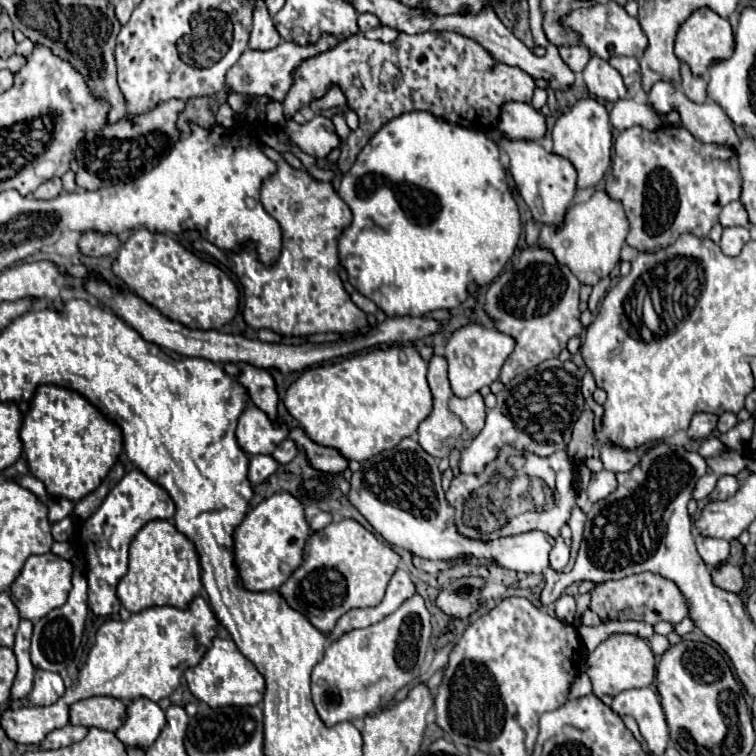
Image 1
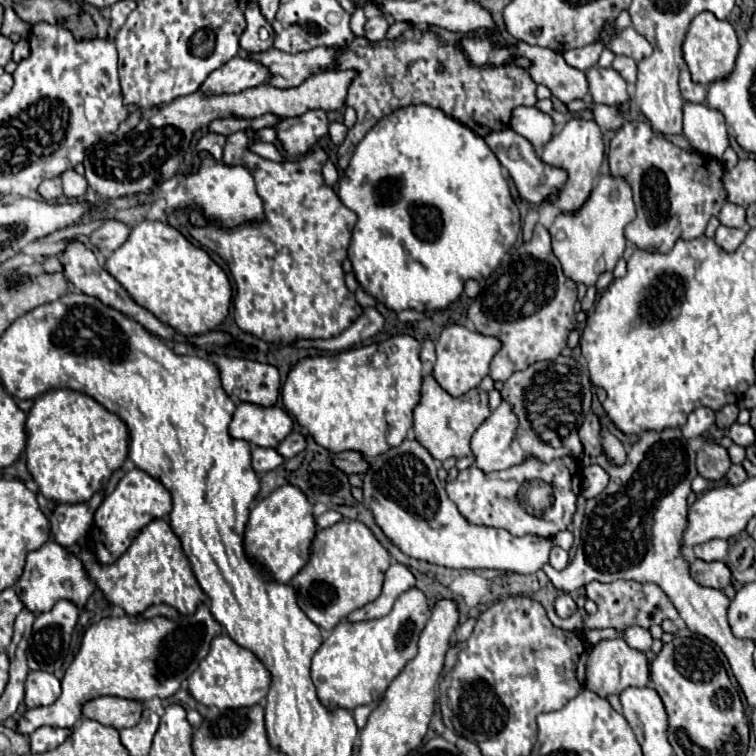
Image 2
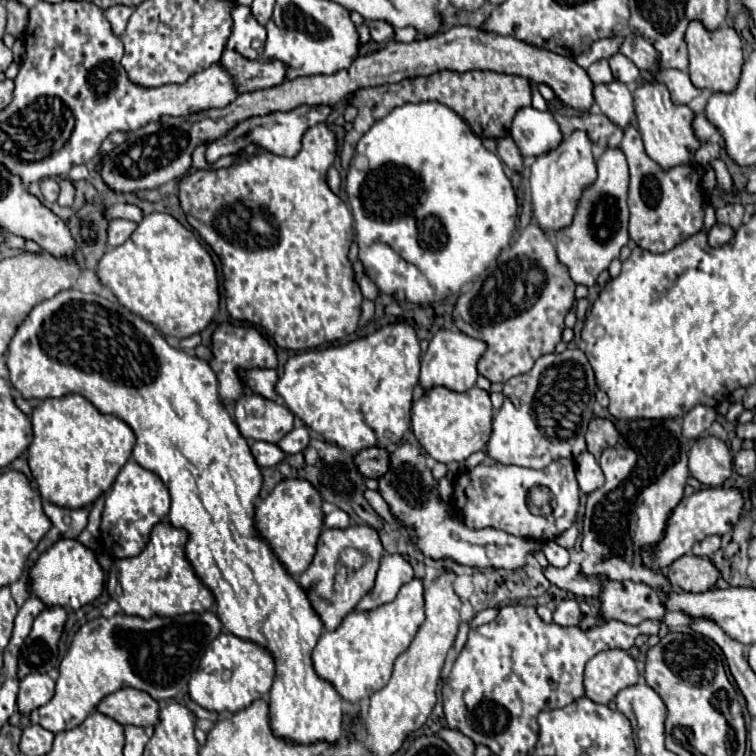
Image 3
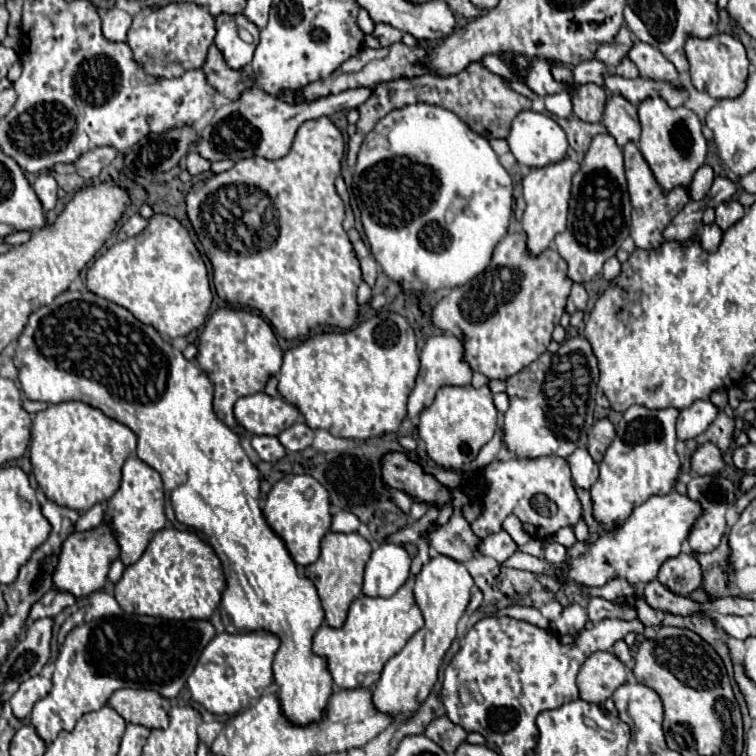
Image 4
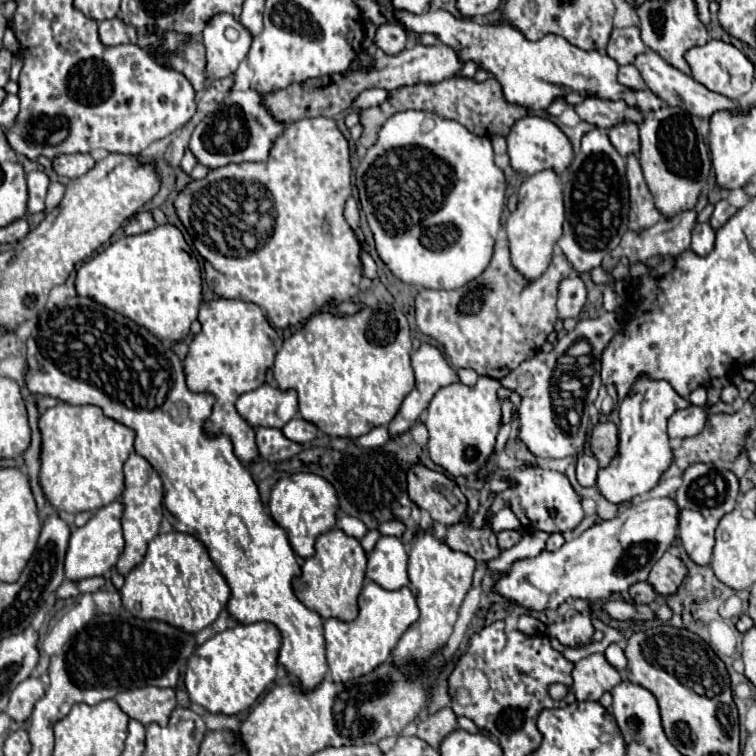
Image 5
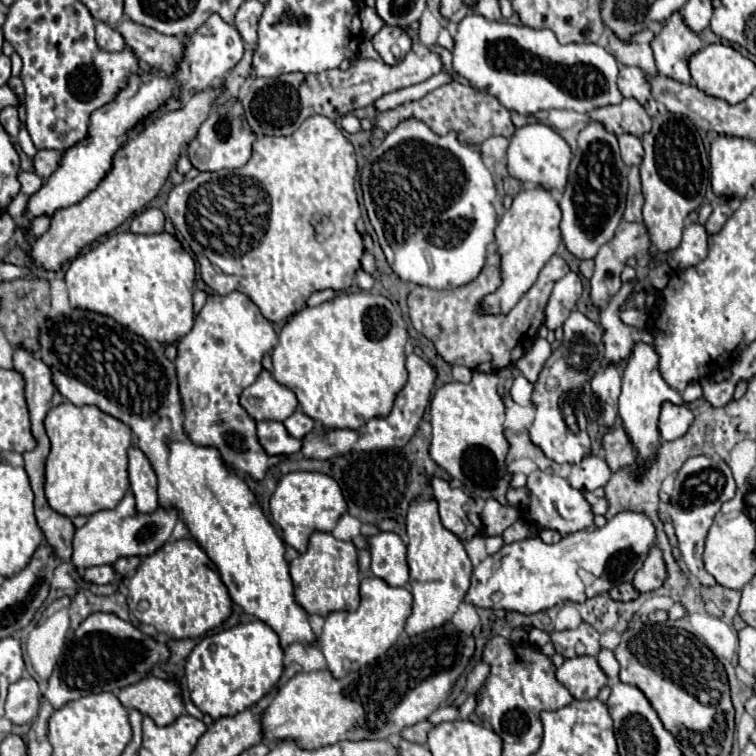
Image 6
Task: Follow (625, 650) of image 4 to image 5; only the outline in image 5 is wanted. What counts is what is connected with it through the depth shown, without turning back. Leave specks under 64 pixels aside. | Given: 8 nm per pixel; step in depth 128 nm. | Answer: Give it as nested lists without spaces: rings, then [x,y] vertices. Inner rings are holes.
[[[610,644],[610,646],[606,648],[604,656],[606,656],[606,660],[622,674],[622,678],[626,678],[626,674],[628,674],[628,670],[626,670],[628,660],[626,660],[626,656],[624,656],[624,650],[622,650],[618,644]]]

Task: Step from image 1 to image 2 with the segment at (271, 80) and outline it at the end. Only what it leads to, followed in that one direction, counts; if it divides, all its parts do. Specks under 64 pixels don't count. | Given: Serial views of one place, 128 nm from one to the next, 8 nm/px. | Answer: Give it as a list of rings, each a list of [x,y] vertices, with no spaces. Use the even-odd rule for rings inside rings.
[[[238,54],[228,64],[212,72],[212,76],[208,76],[208,80],[204,82],[204,88],[200,90],[236,94],[236,92],[266,84],[270,82],[270,78],[272,74],[266,66],[262,66],[256,60],[250,60],[244,54]]]

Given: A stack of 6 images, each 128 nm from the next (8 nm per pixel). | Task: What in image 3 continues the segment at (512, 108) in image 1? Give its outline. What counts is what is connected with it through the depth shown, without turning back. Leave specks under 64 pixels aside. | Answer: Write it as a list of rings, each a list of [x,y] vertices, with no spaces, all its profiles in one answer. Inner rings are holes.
[[[532,106],[520,108],[520,112],[516,112],[510,136],[514,138],[522,156],[540,156],[550,152],[562,140],[562,132],[554,116]]]

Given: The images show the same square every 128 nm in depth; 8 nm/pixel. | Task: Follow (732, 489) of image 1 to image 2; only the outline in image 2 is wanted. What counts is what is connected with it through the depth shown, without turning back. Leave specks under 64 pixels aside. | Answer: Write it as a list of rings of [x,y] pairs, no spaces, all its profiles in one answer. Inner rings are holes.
[[[732,464],[730,470],[726,472],[726,482],[728,482],[728,486],[736,486],[736,484],[744,482],[746,478],[748,478],[748,476],[746,476],[744,468],[742,468],[742,466],[736,466],[736,464]]]

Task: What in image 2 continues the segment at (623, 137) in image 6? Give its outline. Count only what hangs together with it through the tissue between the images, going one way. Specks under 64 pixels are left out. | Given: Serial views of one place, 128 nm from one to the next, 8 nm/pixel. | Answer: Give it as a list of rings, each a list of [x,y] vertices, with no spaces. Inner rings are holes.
[[[598,64],[586,70],[590,96],[596,104],[620,106],[628,102],[626,80],[614,68],[600,68]]]

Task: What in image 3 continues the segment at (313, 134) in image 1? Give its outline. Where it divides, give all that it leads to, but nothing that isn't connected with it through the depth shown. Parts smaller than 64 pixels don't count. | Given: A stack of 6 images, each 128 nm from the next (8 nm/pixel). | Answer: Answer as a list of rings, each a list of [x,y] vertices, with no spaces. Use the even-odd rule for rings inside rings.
[[[298,106],[294,108],[292,112],[274,112],[274,114],[268,114],[268,116],[254,116],[254,118],[248,118],[244,122],[240,122],[236,128],[232,128],[226,136],[214,140],[208,148],[206,148],[206,162],[208,164],[214,164],[218,162],[218,158],[226,156],[226,154],[234,154],[242,148],[246,148],[248,144],[258,144],[262,148],[266,148],[268,152],[276,154],[276,156],[296,156],[302,148],[302,136],[306,134],[308,128],[324,122],[328,118],[328,114],[332,112],[330,106],[316,106],[316,108],[310,108],[310,106]]]

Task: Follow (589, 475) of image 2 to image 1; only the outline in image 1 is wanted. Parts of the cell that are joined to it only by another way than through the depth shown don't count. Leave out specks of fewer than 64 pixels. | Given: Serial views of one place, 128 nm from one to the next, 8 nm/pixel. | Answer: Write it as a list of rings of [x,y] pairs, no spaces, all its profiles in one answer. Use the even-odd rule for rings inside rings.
[[[602,470],[602,472],[592,474],[592,480],[590,480],[590,486],[586,488],[586,494],[588,494],[590,502],[598,502],[598,500],[608,498],[616,488],[618,488],[616,474]]]

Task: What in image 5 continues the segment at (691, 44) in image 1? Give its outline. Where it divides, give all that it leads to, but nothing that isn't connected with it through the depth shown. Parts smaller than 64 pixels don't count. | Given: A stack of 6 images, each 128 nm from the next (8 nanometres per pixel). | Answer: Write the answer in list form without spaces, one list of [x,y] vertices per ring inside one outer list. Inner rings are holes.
[[[710,40],[704,46],[694,46],[686,52],[686,62],[692,68],[692,78],[706,86],[712,92],[718,92],[730,100],[738,100],[742,94],[746,94],[752,86],[754,66],[752,62],[732,44],[722,40]]]

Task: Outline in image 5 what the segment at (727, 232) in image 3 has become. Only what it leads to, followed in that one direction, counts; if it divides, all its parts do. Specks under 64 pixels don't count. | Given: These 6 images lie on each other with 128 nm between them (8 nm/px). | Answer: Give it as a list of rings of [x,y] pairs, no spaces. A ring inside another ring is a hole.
[[[696,224],[694,226],[694,234],[692,234],[692,244],[690,248],[698,254],[698,256],[706,256],[708,252],[712,252],[716,242],[716,232],[712,230],[710,224]]]

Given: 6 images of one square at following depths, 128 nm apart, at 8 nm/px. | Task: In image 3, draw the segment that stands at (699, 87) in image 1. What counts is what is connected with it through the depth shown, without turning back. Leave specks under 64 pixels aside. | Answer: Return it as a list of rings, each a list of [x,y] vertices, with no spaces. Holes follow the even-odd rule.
[[[662,70],[662,72],[658,72],[656,80],[664,82],[668,86],[674,104],[688,104],[690,100],[694,100],[696,96],[702,94],[702,90],[696,88],[690,82],[690,76],[682,70]]]

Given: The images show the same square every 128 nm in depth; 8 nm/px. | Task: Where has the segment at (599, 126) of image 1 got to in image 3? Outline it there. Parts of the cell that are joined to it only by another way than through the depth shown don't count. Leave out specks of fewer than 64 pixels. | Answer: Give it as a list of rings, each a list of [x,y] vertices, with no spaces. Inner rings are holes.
[[[574,130],[554,150],[542,154],[532,164],[530,192],[534,218],[544,230],[560,230],[572,224],[582,192],[596,182],[596,160],[592,154],[592,140],[588,132]]]

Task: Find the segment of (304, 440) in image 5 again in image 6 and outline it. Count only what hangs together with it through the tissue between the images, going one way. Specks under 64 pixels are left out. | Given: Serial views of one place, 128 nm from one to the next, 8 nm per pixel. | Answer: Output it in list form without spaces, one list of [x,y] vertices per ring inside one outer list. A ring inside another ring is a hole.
[[[296,410],[290,418],[284,420],[284,426],[286,426],[286,430],[288,430],[290,436],[294,436],[294,438],[304,438],[306,434],[312,432],[314,420],[312,420],[310,416],[306,416],[304,412]]]

